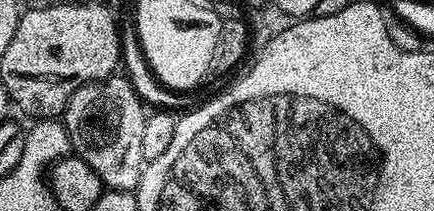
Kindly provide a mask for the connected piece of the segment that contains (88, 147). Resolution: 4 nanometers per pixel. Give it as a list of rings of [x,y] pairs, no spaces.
[[[122,74],[78,88],[67,99],[67,108],[61,113],[61,123],[71,139],[74,155],[93,166],[104,185],[117,192],[134,192],[139,187],[145,167],[141,154],[141,133],[145,131],[146,121],[145,107]]]

